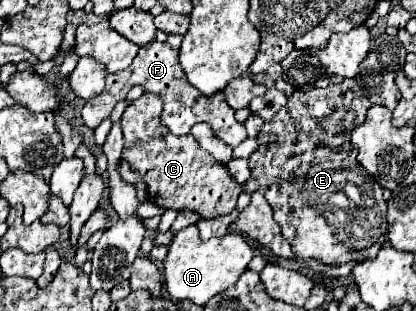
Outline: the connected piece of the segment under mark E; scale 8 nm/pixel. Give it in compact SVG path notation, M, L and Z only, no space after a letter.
M344 78L342 82L332 82L328 84L326 88L314 88L310 92L300 92L296 90L290 98L288 98L288 104L280 109L280 112L276 114L268 122L264 122L260 134L256 136L258 140L258 148L250 154L248 158L248 164L250 164L250 174L256 182L260 182L264 188L266 188L266 200L272 204L272 210L274 210L274 220L280 224L282 228L282 236L290 242L292 246L292 252L298 256L298 258L314 258L314 260L320 260L328 266L340 266L340 264L346 264L350 260L366 260L366 258L374 258L378 248L382 248L382 244L386 242L386 202L382 198L382 186L372 178L372 176L366 176L366 172L362 172L362 168L358 168L358 160L354 160L354 146L350 144L350 132L362 124L362 116L366 114L366 108L370 108L370 100L362 94L362 90L358 88L358 84L354 80L348 80Z

